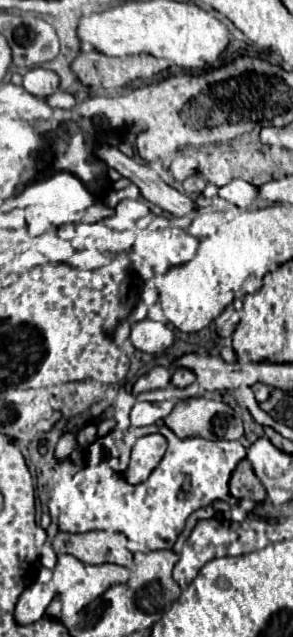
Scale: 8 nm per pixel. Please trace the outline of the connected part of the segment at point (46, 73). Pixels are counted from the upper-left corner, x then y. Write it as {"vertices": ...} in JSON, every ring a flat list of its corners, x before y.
{"vertices":[[33,68,23,76,23,88,37,98,47,98,49,94,57,92,59,76,45,68]]}

